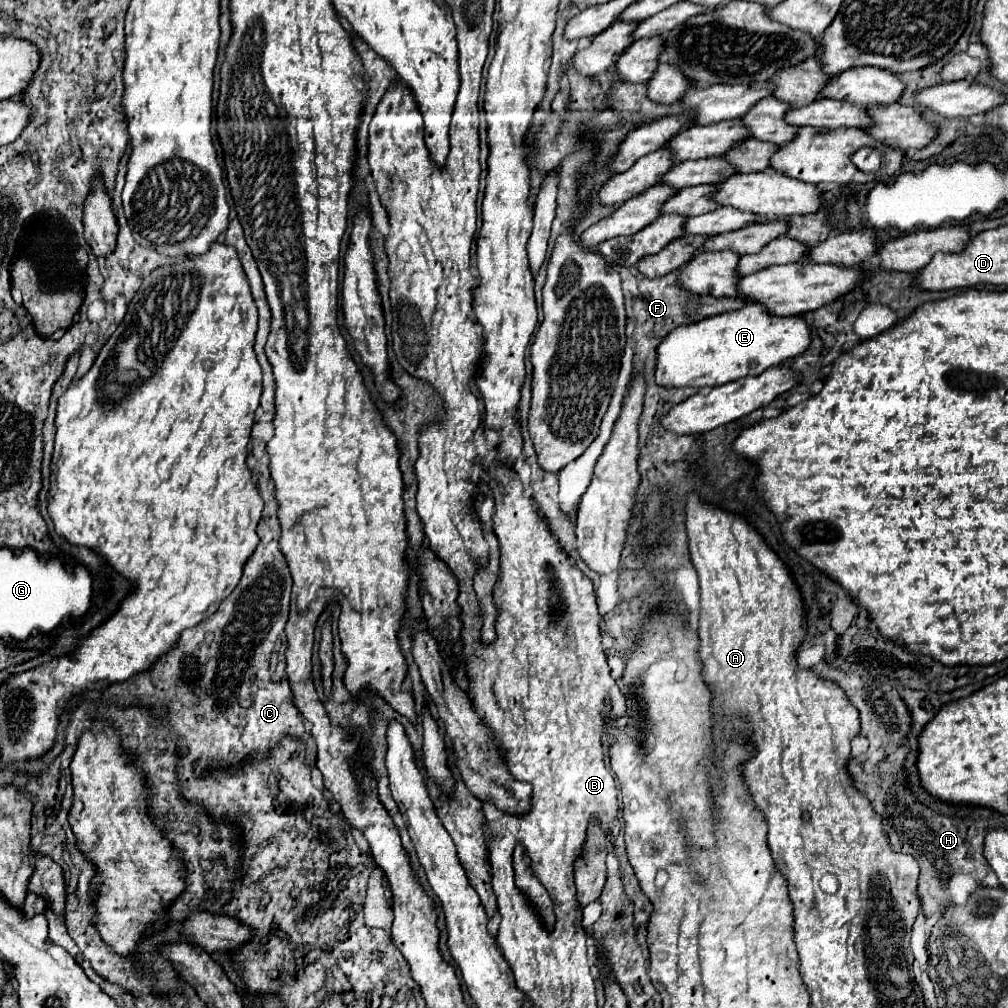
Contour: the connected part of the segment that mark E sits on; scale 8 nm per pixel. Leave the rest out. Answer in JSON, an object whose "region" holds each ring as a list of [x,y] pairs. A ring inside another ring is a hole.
{"region":[[[756,304],[744,306],[734,312],[724,312],[718,316],[710,316],[700,320],[698,324],[688,324],[672,330],[664,342],[658,346],[658,366],[656,366],[656,382],[662,386],[722,386],[726,382],[744,378],[744,376],[760,376],[764,370],[772,366],[780,366],[784,360],[804,354],[812,342],[810,326],[800,316],[768,316],[764,308],[756,308]]]}

